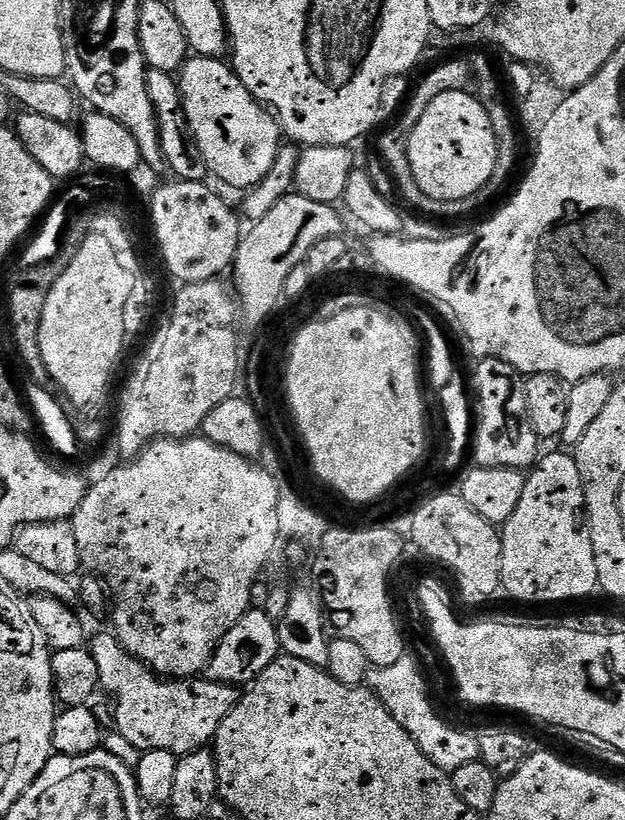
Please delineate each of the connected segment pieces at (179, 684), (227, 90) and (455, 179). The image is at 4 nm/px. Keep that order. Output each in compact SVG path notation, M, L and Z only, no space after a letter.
M111 631L100 632L97 636L95 633L90 640L90 651L98 666L99 687L116 699L116 728L121 736L119 739L141 752L170 750L181 757L187 752L211 745L222 722L241 698L241 693L231 684L219 684L207 678L165 678L157 674L139 657L132 656L122 647L120 639Z
M193 55L185 60L178 79L182 116L188 119L192 136L209 170L232 188L247 190L257 187L270 174L282 147L279 120L252 97L250 90L246 90L244 83L236 76L231 63L223 59Z
M443 92L426 106L408 139L410 170L430 194L439 200L471 201L497 175L500 147L494 126L484 107L465 92Z

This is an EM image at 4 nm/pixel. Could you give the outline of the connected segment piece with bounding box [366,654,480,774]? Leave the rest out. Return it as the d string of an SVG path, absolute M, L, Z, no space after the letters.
M405 654L394 662L394 666L385 668L373 667L369 671L366 681L367 687L375 692L376 697L384 703L386 710L399 722L404 729L411 734L414 742L439 768L451 774L458 770L458 766L466 766L466 762L474 762L480 759L480 742L475 735L463 732L452 724L447 724L442 717L436 713L432 700L428 697L428 684L420 673L420 664L412 657Z

